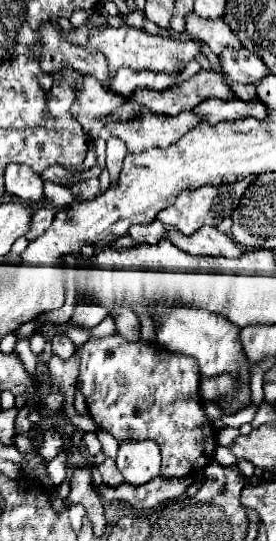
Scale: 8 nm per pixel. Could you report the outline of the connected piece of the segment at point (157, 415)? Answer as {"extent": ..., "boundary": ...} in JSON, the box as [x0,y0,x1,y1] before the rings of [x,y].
{"extent":[77,333,215,479],"boundary":[[[119,333],[95,339],[91,337],[77,351],[79,357],[79,391],[85,397],[91,419],[99,429],[111,433],[119,443],[153,439],[161,449],[161,477],[183,479],[209,465],[215,457],[215,433],[213,425],[203,411],[199,397],[199,367],[193,357],[169,353],[157,345],[149,345],[143,339],[131,343]]]}

